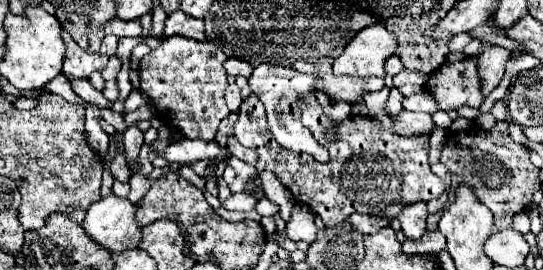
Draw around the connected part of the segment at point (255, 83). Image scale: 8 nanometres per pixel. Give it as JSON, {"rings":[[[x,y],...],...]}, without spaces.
{"rings":[[[258,65],[258,67],[254,67],[254,73],[250,75],[248,85],[250,85],[250,91],[254,95],[258,95],[258,99],[264,103],[266,115],[268,115],[268,127],[270,127],[274,139],[284,149],[306,151],[306,153],[314,155],[318,161],[328,161],[328,151],[318,145],[318,141],[310,135],[310,131],[306,127],[302,127],[300,111],[298,111],[298,97],[304,97],[306,93],[314,91],[314,83],[316,81],[318,81],[318,77],[306,75],[306,73],[298,73],[296,69],[290,69],[290,67]]]}

